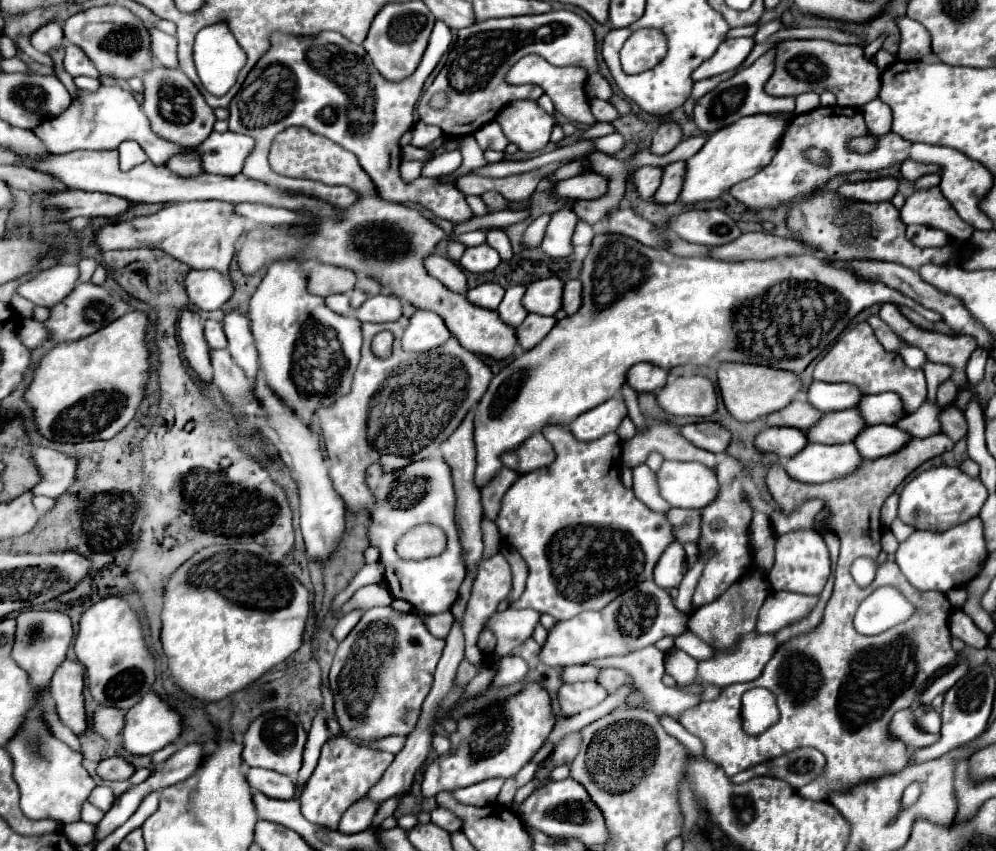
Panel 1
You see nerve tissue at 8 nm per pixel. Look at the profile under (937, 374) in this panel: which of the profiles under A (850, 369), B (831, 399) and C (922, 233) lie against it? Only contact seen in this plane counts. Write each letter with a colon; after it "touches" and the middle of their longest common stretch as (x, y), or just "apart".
A: touches (926, 382)
B: apart
C: apart

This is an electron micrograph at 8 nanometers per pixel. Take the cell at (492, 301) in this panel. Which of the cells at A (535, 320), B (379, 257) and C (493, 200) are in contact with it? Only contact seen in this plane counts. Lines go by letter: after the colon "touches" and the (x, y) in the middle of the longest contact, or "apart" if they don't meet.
A: apart
B: touches (476, 304)
C: apart

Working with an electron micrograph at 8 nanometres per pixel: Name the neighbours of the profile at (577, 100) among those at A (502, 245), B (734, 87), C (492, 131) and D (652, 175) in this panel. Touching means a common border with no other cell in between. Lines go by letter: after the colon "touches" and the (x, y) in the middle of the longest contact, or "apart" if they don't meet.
A: apart
B: apart
C: apart
D: apart

